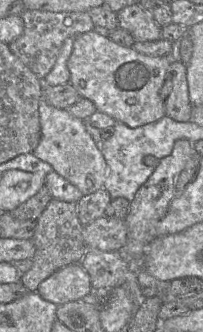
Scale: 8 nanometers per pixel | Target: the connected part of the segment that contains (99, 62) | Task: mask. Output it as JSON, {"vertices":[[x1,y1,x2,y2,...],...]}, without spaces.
{"vertices":[[91,30,75,36,67,60,69,83,81,98,89,99,97,111,130,128,155,122,165,115,160,90,170,67,168,56,147,56,132,47,123,47,110,40,106,33]]}

